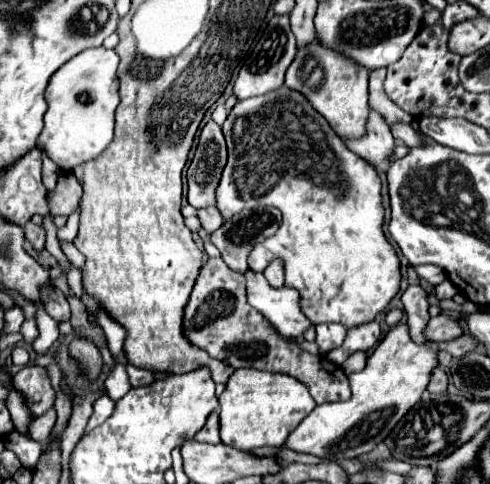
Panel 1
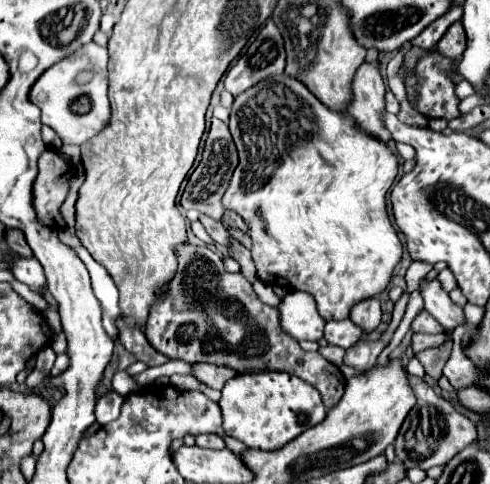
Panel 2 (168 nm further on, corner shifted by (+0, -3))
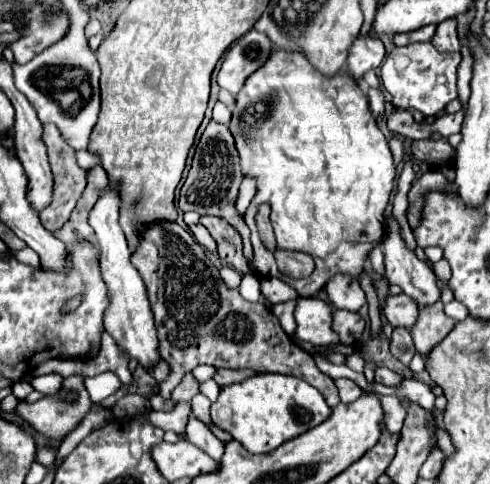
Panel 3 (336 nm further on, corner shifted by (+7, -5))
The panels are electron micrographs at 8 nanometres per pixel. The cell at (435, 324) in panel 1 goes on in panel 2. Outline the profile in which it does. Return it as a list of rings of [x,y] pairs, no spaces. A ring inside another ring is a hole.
[[[425,310],[413,320],[411,330],[413,330],[413,332],[425,332],[425,334],[439,334],[439,332],[445,332],[445,328],[443,328],[429,312],[425,312]]]

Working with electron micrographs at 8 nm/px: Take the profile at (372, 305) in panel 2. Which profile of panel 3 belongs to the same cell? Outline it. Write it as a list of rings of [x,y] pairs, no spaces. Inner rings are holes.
[[[334,274],[326,284],[326,294],[334,308],[358,312],[362,304],[366,304],[366,296],[358,280],[348,278],[348,274]]]

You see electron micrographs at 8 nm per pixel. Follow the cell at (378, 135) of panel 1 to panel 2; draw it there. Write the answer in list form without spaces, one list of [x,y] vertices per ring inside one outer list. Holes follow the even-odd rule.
[[[363,64],[353,78],[353,100],[347,112],[353,116],[359,130],[371,134],[383,144],[389,144],[391,132],[383,124],[385,112],[385,82],[379,74],[379,64]]]

